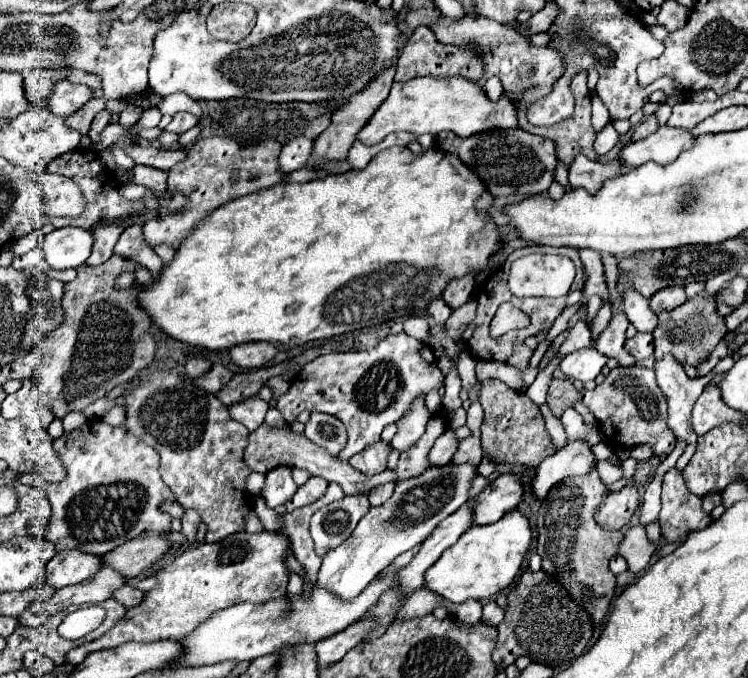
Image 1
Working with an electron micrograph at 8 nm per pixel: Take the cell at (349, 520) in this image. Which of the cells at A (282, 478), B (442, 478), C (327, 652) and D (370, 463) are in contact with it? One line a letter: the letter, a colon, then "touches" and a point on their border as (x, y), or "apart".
A: apart
B: touches (350, 534)
C: apart
D: apart

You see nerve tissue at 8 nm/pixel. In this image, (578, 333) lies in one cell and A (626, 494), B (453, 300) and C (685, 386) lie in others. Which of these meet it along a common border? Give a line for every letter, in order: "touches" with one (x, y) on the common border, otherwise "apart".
A: apart
B: apart
C: apart

